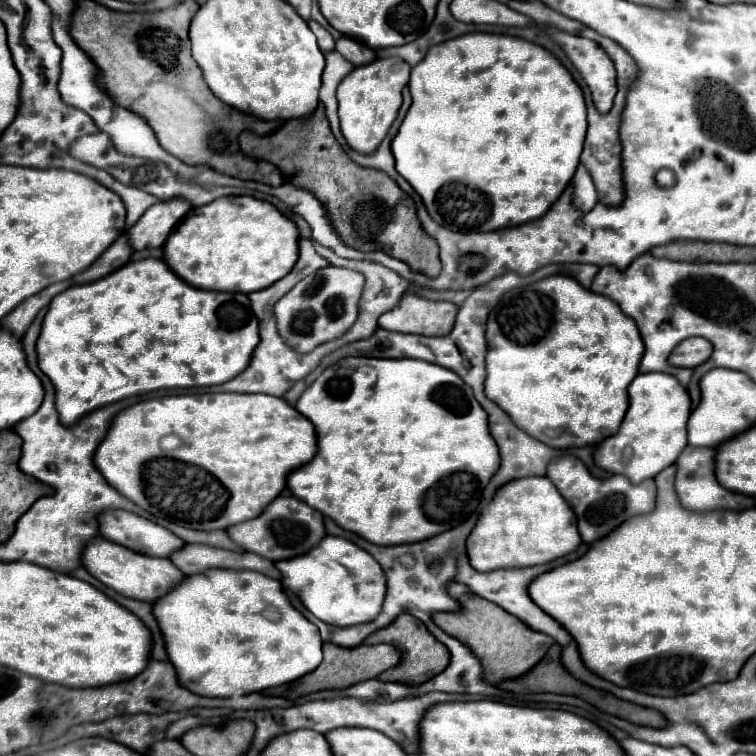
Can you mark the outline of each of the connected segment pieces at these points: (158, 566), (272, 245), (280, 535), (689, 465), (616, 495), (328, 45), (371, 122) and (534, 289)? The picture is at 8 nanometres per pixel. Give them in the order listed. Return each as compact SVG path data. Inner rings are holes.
M97 538L97 542L89 542L89 546L85 546L85 558L81 560L81 564L87 568L87 572L91 576L95 576L107 588L113 588L115 592L119 592L127 598L135 598L135 600L143 600L143 602L155 602L163 594L173 590L177 586L177 582L181 582L181 578L183 578L181 570L177 570L169 562L169 558L153 558L153 556L137 554L137 552L133 552L125 546L119 546L115 542L109 542L105 538Z
M225 196L189 210L165 242L165 262L195 288L251 294L291 272L299 258L297 224L253 196Z
M277 496L273 504L269 504L257 518L231 526L227 534L237 546L251 546L253 548L251 552L269 558L271 562L277 562L305 554L313 546L317 546L319 540L325 536L325 526L323 526L323 514L319 514L299 498Z
M685 446L681 456L677 458L677 472L675 472L675 492L679 496L679 502L687 510L745 510L755 506L755 500L745 494L733 494L731 490L725 490L717 480L713 472L713 450L711 448L695 448Z
M561 454L549 462L549 470L545 476L557 486L561 496L569 502L573 512L577 514L577 526L581 530L583 542L591 544L603 536L607 536L611 530L615 530L619 524L625 522L625 518L647 514L655 506L655 482L645 480L641 484L633 484L623 476L609 476L609 478L595 478L587 466L571 456Z
M309 20L309 28L311 28L313 34L317 36L317 42L319 42L321 52L329 52L329 50L335 48L335 40L333 40L333 36L331 36L321 24L317 24L315 20Z
M389 56L377 58L369 66L357 66L341 80L337 88L341 132L353 150L361 154L371 154L377 150L389 126L397 118L397 110L401 106L401 90L409 80L409 70L411 66L403 58Z
M555 274L555 276L547 276L535 284L529 284L527 288L515 288L511 290L509 294L505 294L501 298L501 302L491 310L489 314L489 320L487 320L487 330L485 330L485 336L487 336L487 356L485 356L485 368L487 368L487 378L485 378L485 396L491 398L491 402L495 402L497 406L501 406L511 418L513 422L525 430L529 436L545 442L547 446L551 448L557 448L557 450L565 450L565 448L571 448L571 446L593 446L593 444L599 444L601 440L613 436L619 426L621 426L621 420L627 412L627 386L631 384L631 380L635 378L637 374L637 368L639 368L639 360L643 356L643 340L639 336L639 330L633 322L633 318L625 316L621 312L621 308L611 300L611 298L605 298L601 294L595 294L587 288L583 288L575 278L571 276L563 276L563 274Z

